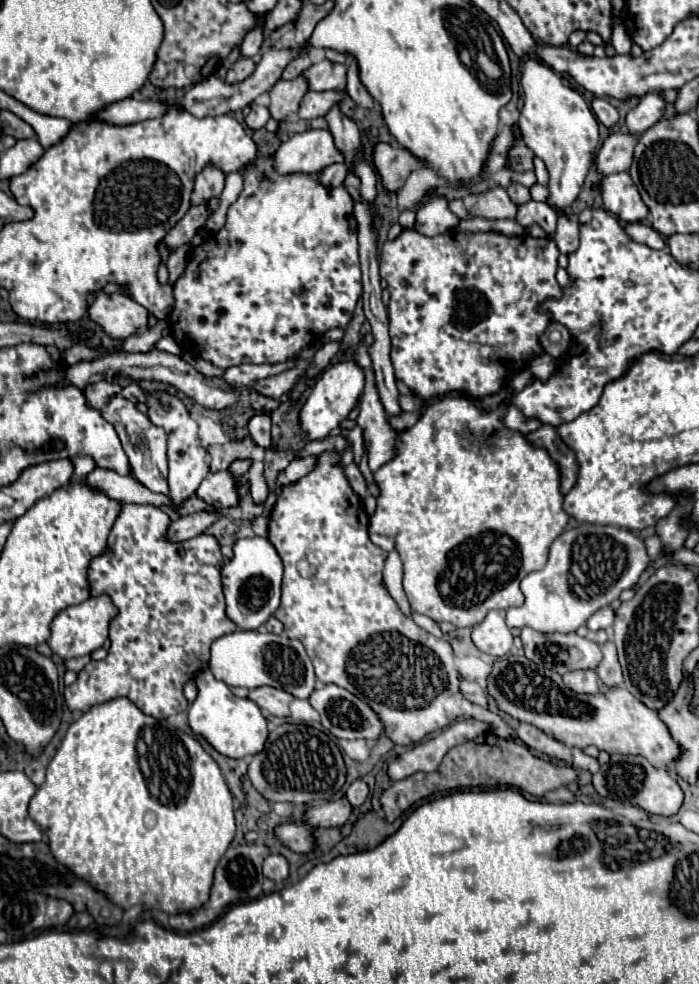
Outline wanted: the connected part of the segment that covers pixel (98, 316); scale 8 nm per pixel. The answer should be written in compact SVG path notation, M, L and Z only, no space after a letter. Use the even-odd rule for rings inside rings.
M100 293L98 299L92 303L92 307L88 309L88 313L90 321L100 325L104 333L116 341L124 341L126 337L148 327L146 307L134 303L134 299L122 293L112 295Z

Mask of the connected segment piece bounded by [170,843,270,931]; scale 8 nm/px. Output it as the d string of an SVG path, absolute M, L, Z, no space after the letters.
M242 843L238 847L230 847L224 857L220 859L216 873L214 873L214 883L212 883L212 891L210 891L210 899L204 905L206 913L198 913L198 915L174 915L170 919L170 927L176 931L190 931L190 929L198 929L202 925L212 923L228 905L238 905L238 903L248 903L260 897L262 893L262 861L264 857L270 855L270 849L266 845L256 845L256 843Z

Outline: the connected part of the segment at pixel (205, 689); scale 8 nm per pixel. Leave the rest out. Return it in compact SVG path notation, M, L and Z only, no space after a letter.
M202 669L194 677L198 687L198 697L190 705L188 723L194 733L204 735L208 743L222 755L232 759L242 759L246 755L256 755L264 749L268 739L268 723L260 707L250 699L240 699L218 679L214 679L210 669Z

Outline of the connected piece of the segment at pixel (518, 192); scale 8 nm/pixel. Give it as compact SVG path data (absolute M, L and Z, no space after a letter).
M510 183L508 185L508 195L518 205L524 205L526 201L530 201L530 189L524 187L524 185L520 185L520 183Z

